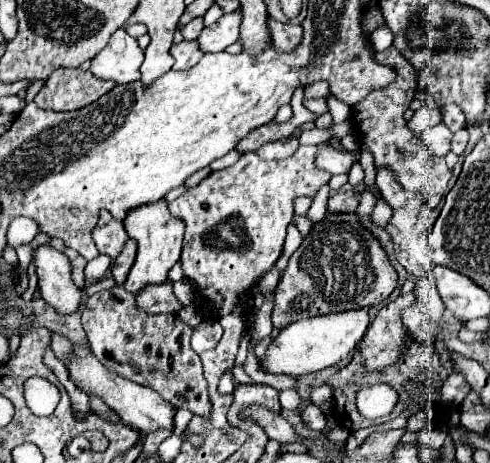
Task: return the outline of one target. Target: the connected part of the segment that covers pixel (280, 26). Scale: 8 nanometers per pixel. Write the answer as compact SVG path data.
M269 17L269 29L271 29L271 37L277 51L291 51L301 41L301 33L303 33L301 25L279 23L271 17Z

